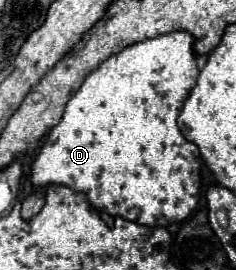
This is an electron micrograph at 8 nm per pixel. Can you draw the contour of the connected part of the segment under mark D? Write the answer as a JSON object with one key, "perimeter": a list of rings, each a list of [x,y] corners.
{"perimeter":[[[184,30],[136,42],[110,56],[84,80],[66,104],[62,120],[48,132],[30,168],[32,186],[64,184],[74,192],[86,194],[92,208],[150,228],[186,220],[198,206],[202,160],[198,146],[182,136],[176,118],[196,78],[198,56],[194,52],[194,36]]]}

